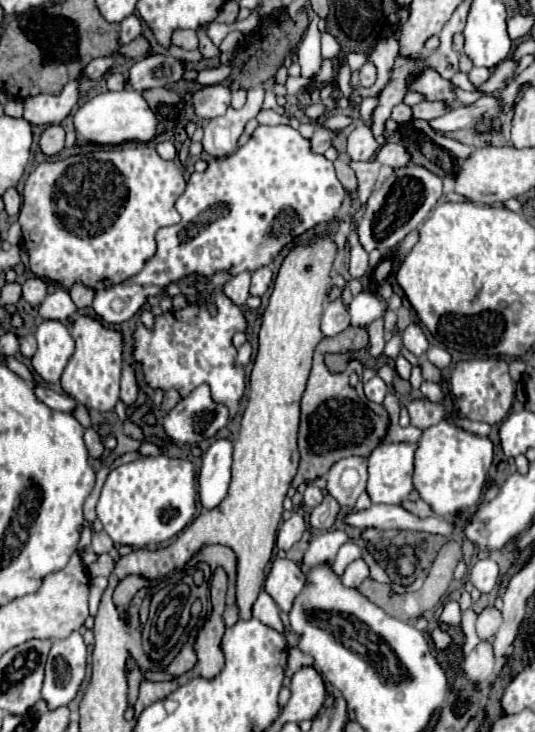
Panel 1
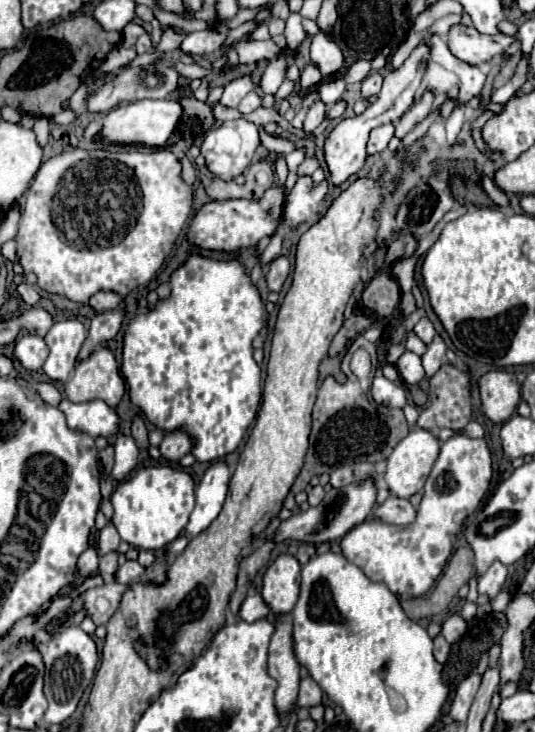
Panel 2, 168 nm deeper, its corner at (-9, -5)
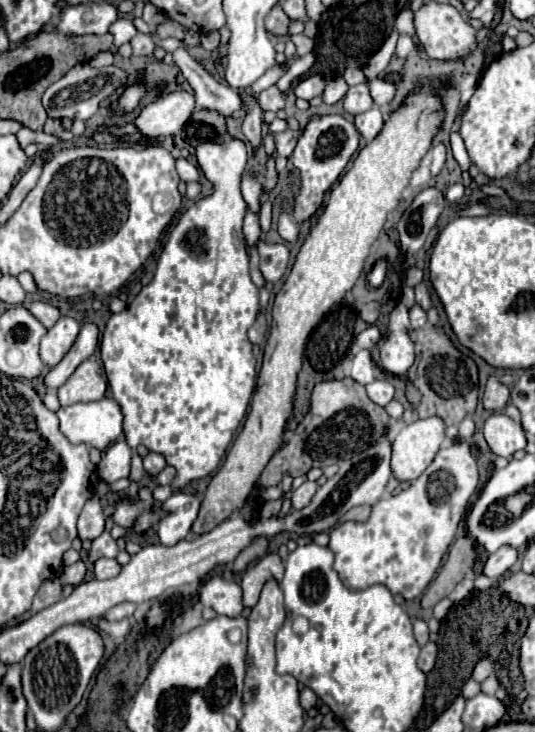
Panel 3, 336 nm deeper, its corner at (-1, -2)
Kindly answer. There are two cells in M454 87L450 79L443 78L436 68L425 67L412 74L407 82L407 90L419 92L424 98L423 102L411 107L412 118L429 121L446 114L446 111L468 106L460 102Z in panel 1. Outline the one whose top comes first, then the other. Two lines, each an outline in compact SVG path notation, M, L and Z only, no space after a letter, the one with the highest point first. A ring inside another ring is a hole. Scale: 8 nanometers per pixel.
M425 67L412 74L407 82L407 90L419 92L427 102L442 102L447 111L457 110L469 104L462 104L454 91L450 79L443 78L436 68Z
M419 102L416 106L412 106L412 118L414 120L433 120L446 114L447 108L442 102Z

